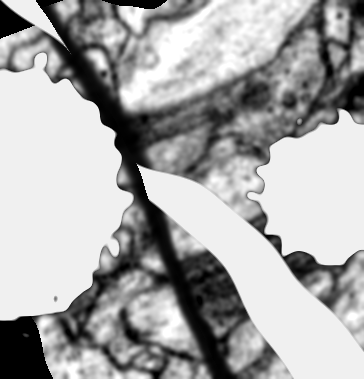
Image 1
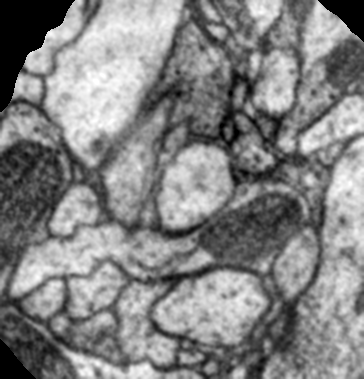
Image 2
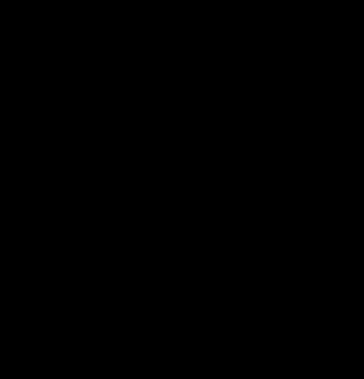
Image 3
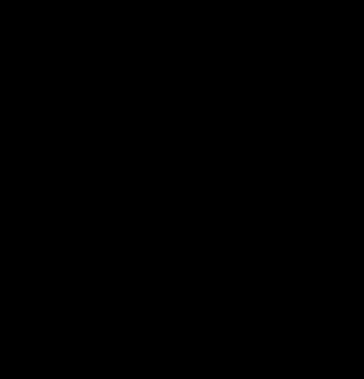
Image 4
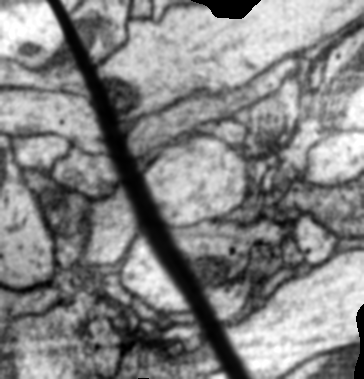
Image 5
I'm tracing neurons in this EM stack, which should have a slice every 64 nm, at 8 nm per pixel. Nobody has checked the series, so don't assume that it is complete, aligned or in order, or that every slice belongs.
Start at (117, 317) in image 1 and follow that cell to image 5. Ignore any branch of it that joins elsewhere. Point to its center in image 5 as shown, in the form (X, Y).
(116, 218)

